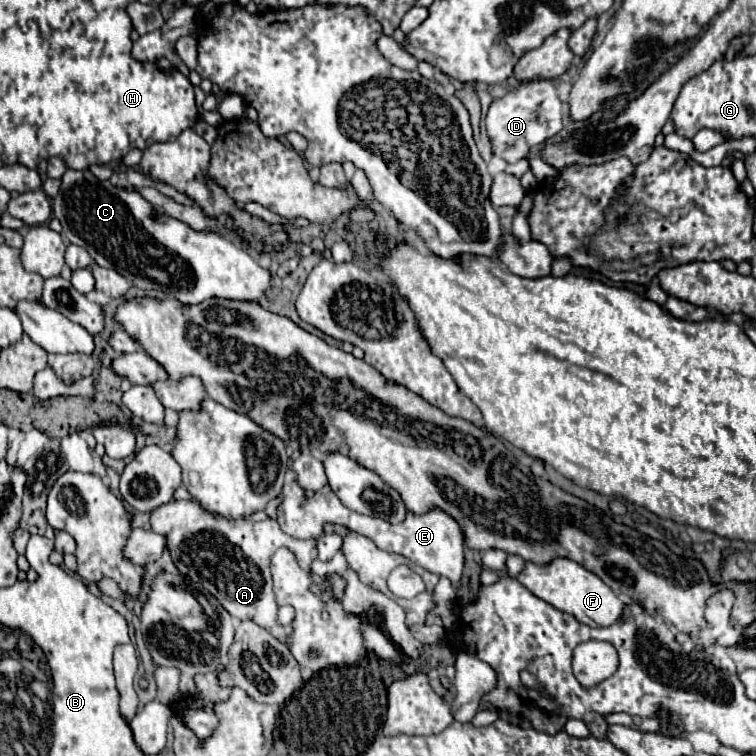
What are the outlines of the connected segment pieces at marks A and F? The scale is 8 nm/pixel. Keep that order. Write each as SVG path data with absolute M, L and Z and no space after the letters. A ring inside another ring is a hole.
M193 500L169 502L151 512L151 528L157 534L165 534L171 558L181 574L191 578L195 584L211 592L221 606L237 620L253 620L261 628L269 630L279 642L287 644L291 638L291 624L277 624L279 604L273 594L273 580L269 562L277 548L287 546L295 552L303 568L311 572L311 562L317 558L317 540L299 540L285 534L279 524L271 518L263 522L253 520L225 520L205 512Z
M557 558L547 566L537 566L527 562L525 570L517 576L517 580L531 590L535 596L539 596L541 600L549 602L551 606L573 614L581 624L587 626L611 626L613 622L621 620L621 614L625 612L625 602L593 572L585 570L581 564L567 560L567 558Z

